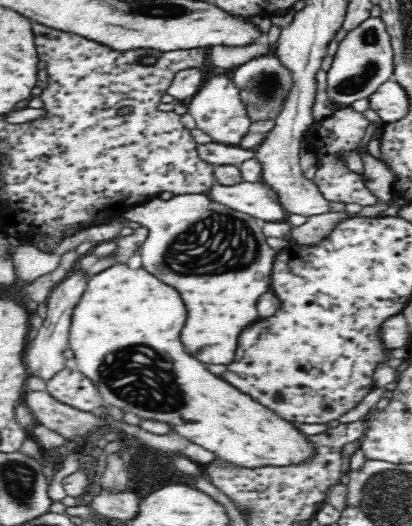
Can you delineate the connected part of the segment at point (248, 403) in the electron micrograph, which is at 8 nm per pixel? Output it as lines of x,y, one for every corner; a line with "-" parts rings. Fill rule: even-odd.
125,263
112,265
91,276
86,289
70,319
68,347
74,351
72,366
95,384
104,403
131,411
143,419
167,423
171,430
239,468
303,466
316,459
318,452
314,443
294,422
208,372
207,364
183,351
179,331
185,323
185,307
175,289
161,283
142,267
133,270
-
101,361
111,363
113,373
101,373

